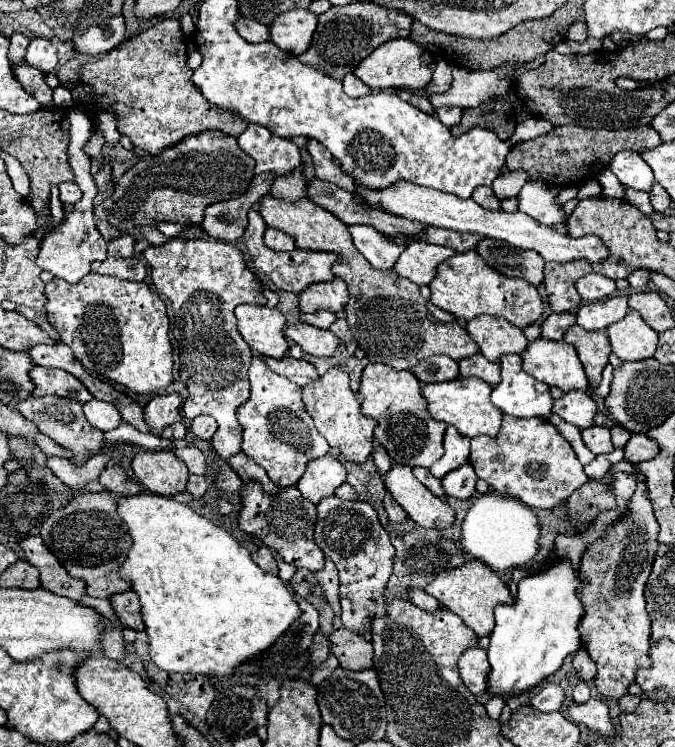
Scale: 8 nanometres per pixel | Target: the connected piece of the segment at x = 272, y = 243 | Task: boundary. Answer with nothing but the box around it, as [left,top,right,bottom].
[264,228,296,250]

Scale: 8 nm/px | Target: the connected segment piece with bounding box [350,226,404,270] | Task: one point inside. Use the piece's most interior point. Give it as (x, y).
(377, 249)

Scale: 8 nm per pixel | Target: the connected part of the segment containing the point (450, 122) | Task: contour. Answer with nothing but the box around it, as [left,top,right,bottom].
[436,108,462,128]

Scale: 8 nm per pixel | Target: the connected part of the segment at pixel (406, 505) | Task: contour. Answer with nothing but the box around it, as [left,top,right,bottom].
[382,464,454,528]

